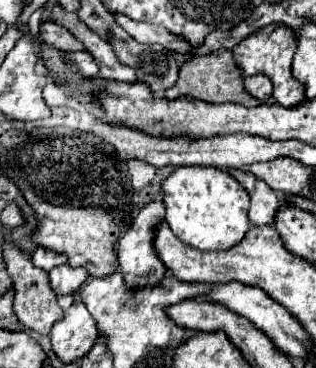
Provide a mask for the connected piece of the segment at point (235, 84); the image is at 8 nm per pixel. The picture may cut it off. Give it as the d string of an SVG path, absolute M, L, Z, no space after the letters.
M219 49L219 53L211 53L211 55L203 55L203 57L191 57L181 65L179 71L179 81L165 91L167 99L177 99L177 97L193 97L193 99L201 99L207 103L239 103L245 107L255 107L259 105L259 101L255 101L249 93L245 93L243 89L243 77L239 67L233 61L233 53L229 49Z

